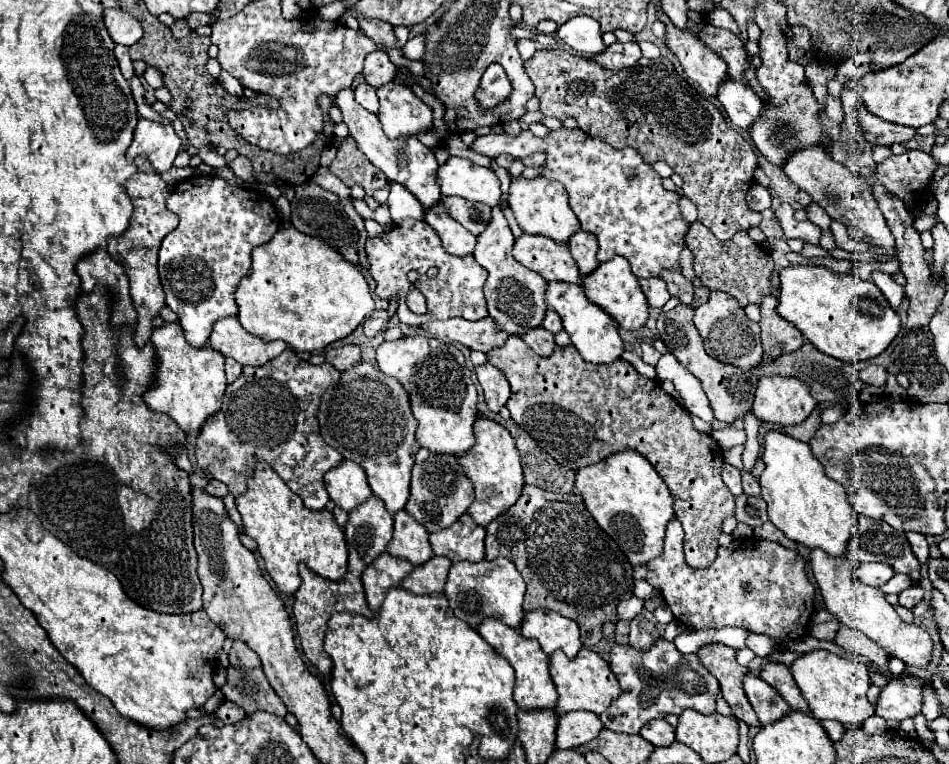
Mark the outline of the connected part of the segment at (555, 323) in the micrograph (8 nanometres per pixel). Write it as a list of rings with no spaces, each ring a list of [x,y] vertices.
[[[548,309],[548,311],[546,311],[546,317],[544,317],[542,327],[546,327],[546,329],[548,329],[548,331],[552,331],[552,333],[562,331],[562,323],[560,323],[560,317],[556,315],[556,311],[552,311],[552,309]]]

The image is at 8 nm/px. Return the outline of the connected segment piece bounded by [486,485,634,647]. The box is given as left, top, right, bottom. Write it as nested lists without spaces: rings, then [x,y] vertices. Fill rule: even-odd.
[[[524,485],[520,499],[514,507],[510,507],[504,515],[498,515],[486,527],[486,559],[494,561],[496,557],[510,559],[516,569],[522,573],[528,591],[524,597],[524,611],[534,609],[552,609],[564,617],[570,617],[580,625],[582,643],[586,647],[594,647],[602,639],[602,625],[606,621],[616,623],[616,605],[624,599],[630,599],[634,593],[634,579],[632,579],[632,565],[620,554],[619,547],[608,547],[608,535],[598,527],[594,517],[588,513],[584,501],[576,493],[552,493],[534,485]],[[612,565],[622,565],[622,577],[612,575]]]

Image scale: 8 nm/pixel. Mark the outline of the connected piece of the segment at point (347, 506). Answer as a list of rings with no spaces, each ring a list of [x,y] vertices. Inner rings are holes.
[[[344,461],[328,471],[324,475],[324,485],[336,507],[344,511],[352,511],[356,505],[362,505],[368,497],[372,497],[364,469],[352,461]]]

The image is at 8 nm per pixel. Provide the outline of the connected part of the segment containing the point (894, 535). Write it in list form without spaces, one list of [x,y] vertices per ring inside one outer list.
[[[858,515],[856,531],[848,543],[848,555],[856,561],[884,561],[892,565],[896,573],[910,575],[914,583],[920,579],[920,563],[906,535],[888,527],[888,523],[876,523],[874,519]]]

